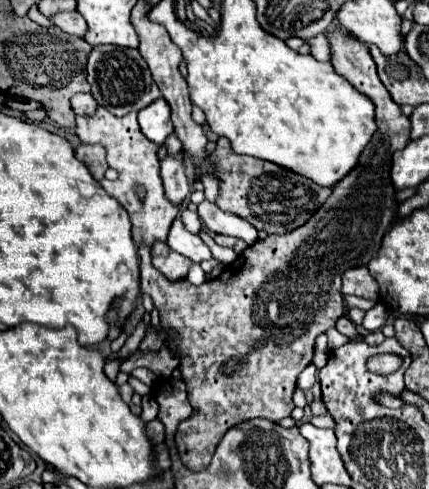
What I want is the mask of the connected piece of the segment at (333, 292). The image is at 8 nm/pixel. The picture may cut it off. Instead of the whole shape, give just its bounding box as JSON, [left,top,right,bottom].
[139,29,409,471]

